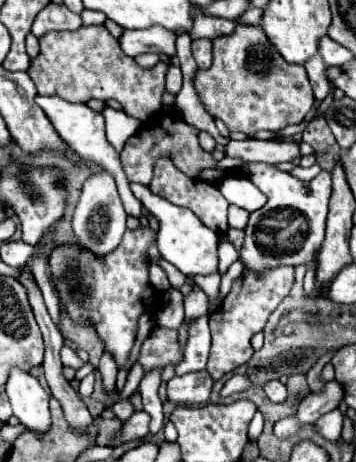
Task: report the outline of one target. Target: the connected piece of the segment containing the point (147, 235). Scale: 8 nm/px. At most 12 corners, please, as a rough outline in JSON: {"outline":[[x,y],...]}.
{"outline":[[126,230],[104,256],[60,244],[48,258],[68,318],[94,324],[118,370],[160,293],[156,232]]}

